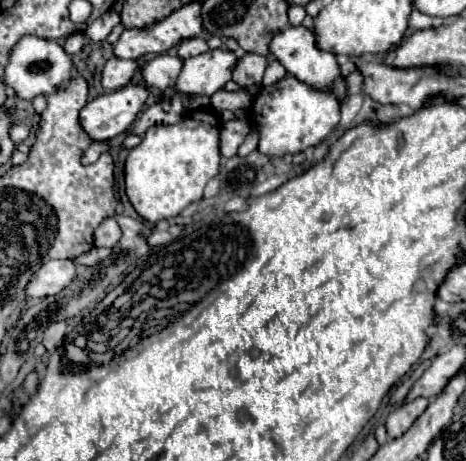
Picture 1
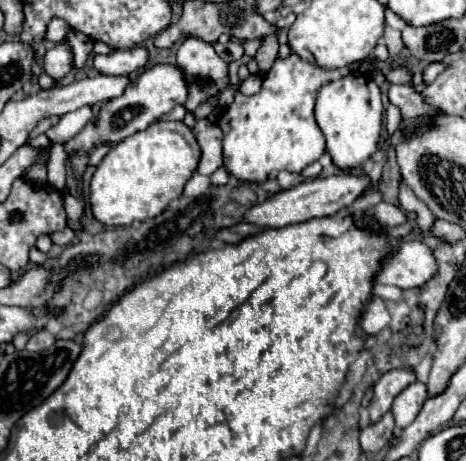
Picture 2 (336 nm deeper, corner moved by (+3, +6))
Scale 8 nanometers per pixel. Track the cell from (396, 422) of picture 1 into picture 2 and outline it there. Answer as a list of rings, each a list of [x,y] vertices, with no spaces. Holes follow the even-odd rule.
[[[422,382],[410,384],[406,390],[402,390],[396,396],[396,400],[392,404],[392,412],[396,418],[398,430],[406,428],[408,424],[414,422],[414,418],[422,410],[422,404],[426,402],[426,398],[428,398],[428,390],[426,390],[426,384],[422,384]]]

